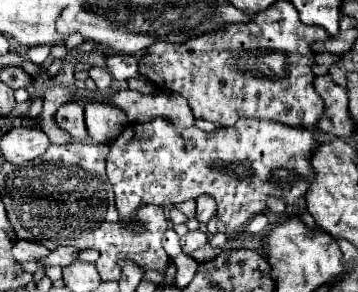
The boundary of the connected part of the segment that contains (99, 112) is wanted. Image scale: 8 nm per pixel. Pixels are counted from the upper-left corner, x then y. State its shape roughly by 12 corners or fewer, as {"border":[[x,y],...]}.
{"border":[[86,103],[84,119],[94,143],[112,143],[128,123],[108,103]]}

